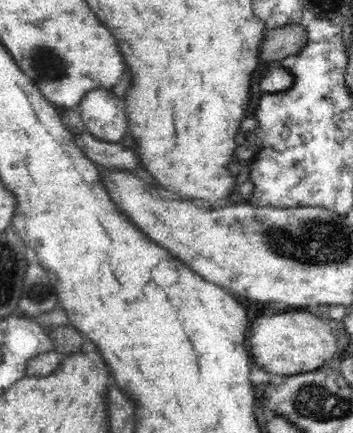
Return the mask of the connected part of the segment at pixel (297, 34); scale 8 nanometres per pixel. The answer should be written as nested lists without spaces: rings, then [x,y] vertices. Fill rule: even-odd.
[[[292,24],[266,31],[261,44],[260,58],[264,61],[285,59],[307,44],[307,29],[303,25]]]

